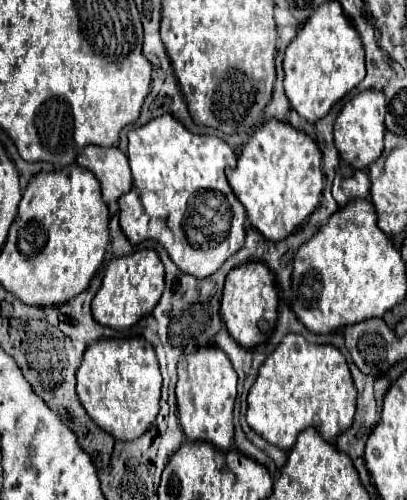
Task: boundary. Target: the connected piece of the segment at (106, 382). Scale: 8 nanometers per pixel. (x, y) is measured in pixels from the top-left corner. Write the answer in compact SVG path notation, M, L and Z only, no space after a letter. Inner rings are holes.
M144 338L98 340L84 352L84 360L76 372L78 398L88 416L116 440L140 438L158 416L162 376L156 352Z

